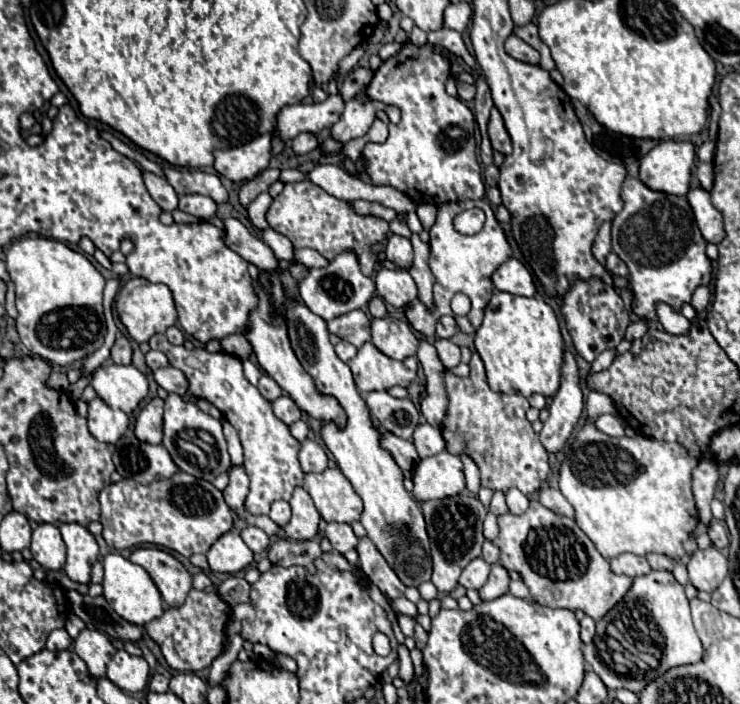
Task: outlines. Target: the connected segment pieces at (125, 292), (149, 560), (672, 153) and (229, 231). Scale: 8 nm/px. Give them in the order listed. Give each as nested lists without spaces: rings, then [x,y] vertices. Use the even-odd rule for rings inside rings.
[[[131,278],[123,284],[123,288],[117,294],[117,312],[121,322],[127,326],[127,332],[133,340],[149,342],[149,338],[157,332],[165,332],[167,328],[177,324],[177,308],[171,296],[171,290],[165,284],[153,284],[145,278]]]
[[[137,548],[133,550],[129,560],[133,564],[143,566],[149,572],[163,600],[171,608],[177,608],[185,602],[191,590],[191,574],[175,556],[161,548]]]
[[[661,142],[641,158],[639,180],[651,190],[685,196],[693,162],[695,150],[691,142]]]
[[[235,218],[225,220],[225,236],[227,236],[227,246],[247,262],[255,264],[259,270],[267,270],[267,272],[281,270],[273,250],[263,240],[255,238],[239,220]]]

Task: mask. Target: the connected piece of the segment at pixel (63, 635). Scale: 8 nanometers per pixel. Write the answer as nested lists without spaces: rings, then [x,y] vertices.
[[[53,630],[47,638],[47,650],[67,650],[71,646],[71,636],[67,630]]]

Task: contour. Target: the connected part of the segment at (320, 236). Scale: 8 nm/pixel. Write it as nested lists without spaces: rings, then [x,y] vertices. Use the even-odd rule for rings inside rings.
[[[309,180],[285,184],[283,192],[273,200],[267,212],[267,222],[275,232],[287,236],[293,248],[313,248],[327,260],[333,260],[341,252],[357,254],[361,272],[365,276],[371,276],[375,270],[377,258],[373,252],[373,244],[383,242],[389,236],[387,220],[377,216],[361,216],[353,212],[351,202],[327,194],[323,188]]]

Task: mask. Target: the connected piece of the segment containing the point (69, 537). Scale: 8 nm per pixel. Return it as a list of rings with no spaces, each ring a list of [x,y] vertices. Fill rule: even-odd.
[[[63,524],[61,536],[67,544],[67,562],[65,572],[67,576],[77,584],[89,584],[91,582],[91,566],[99,558],[99,546],[93,538],[93,534],[79,526],[79,524]]]

